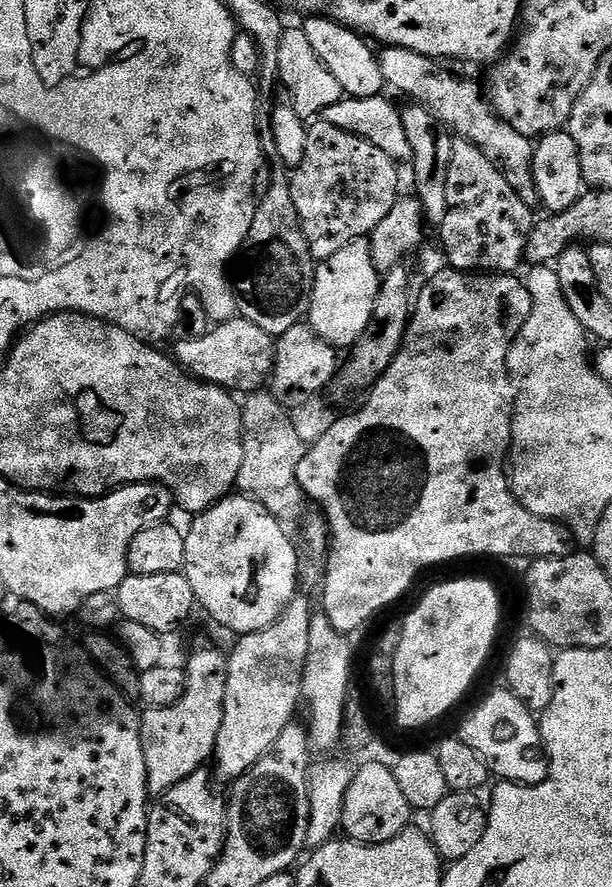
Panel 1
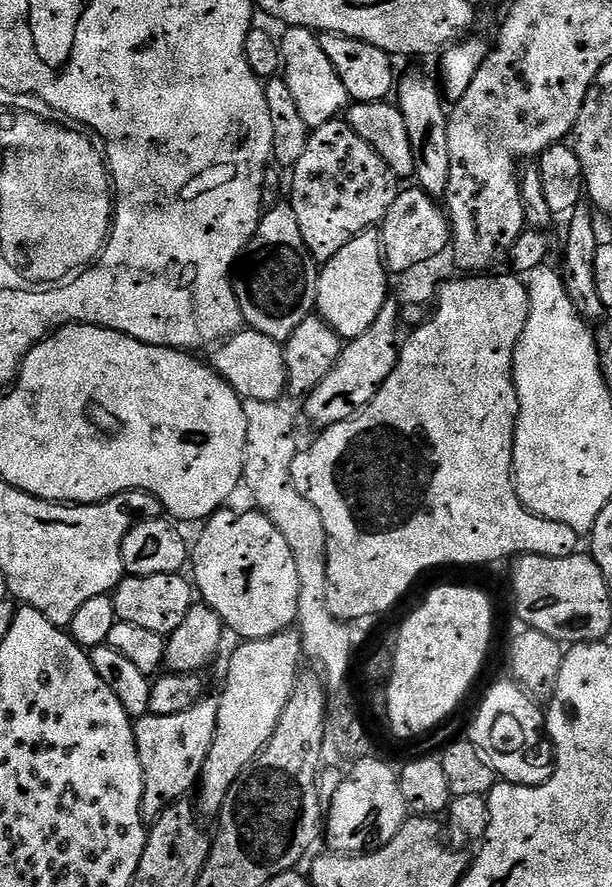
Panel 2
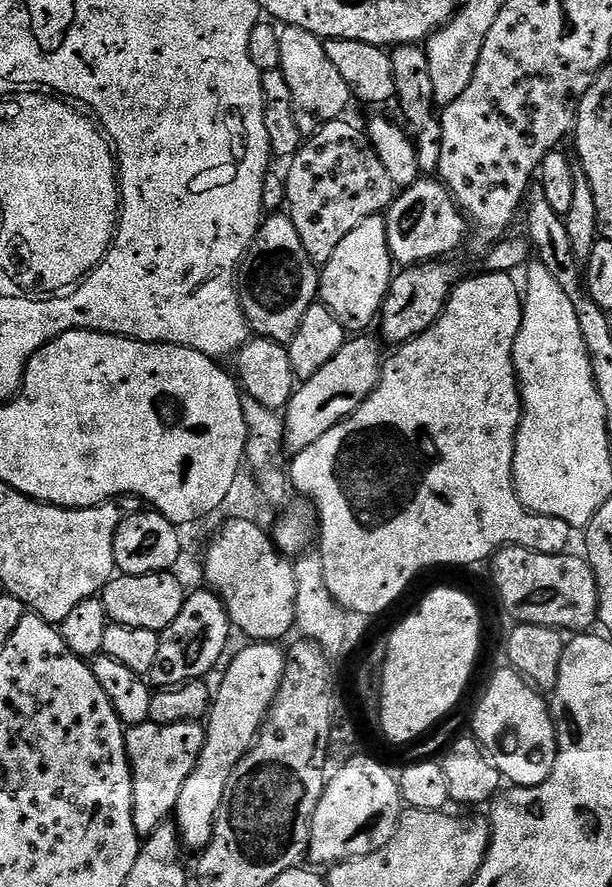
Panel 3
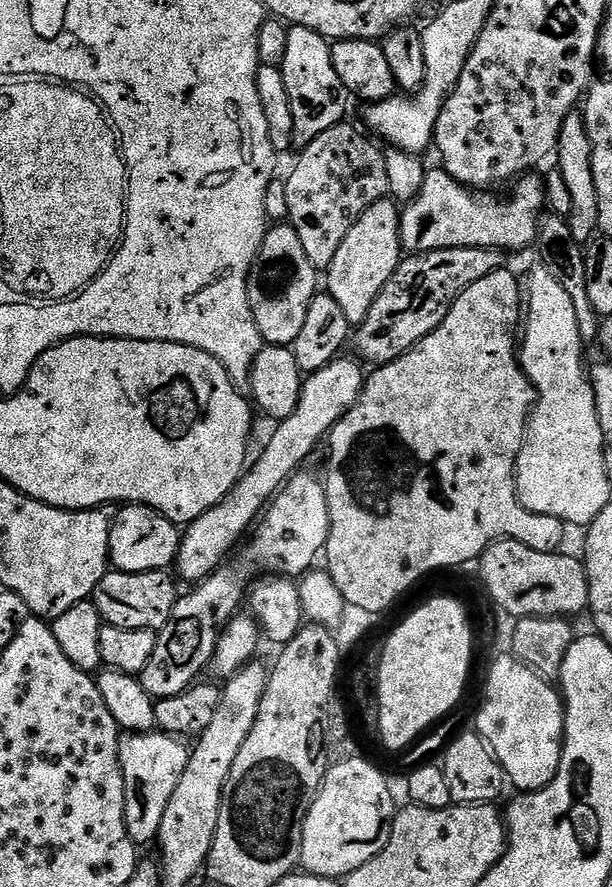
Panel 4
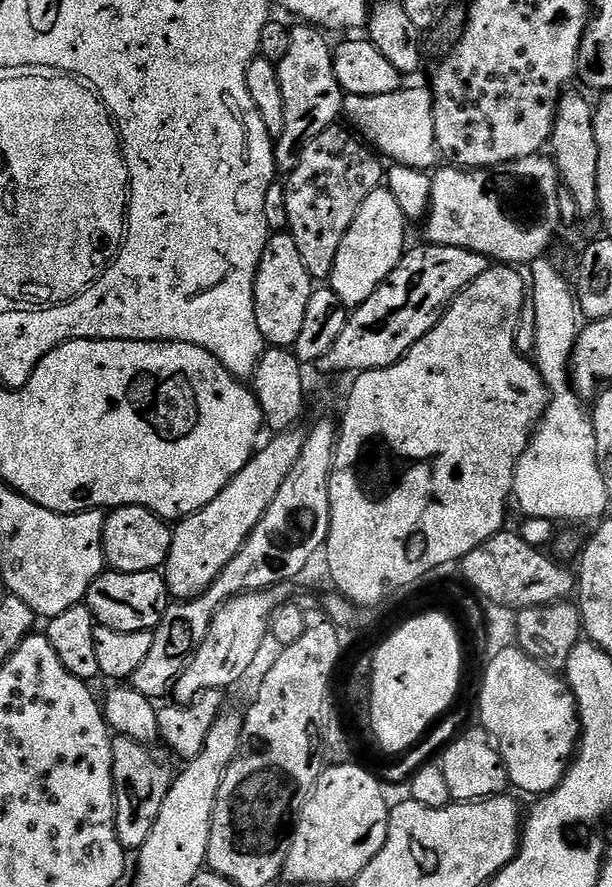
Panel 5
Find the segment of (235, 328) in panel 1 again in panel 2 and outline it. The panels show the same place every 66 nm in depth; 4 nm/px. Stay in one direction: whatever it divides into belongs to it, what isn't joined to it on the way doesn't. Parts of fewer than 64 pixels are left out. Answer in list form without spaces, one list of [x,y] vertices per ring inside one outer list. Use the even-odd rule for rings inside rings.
[[[241,330],[235,336],[223,341],[213,352],[216,353],[213,354],[212,360],[210,359],[211,367],[215,368],[218,375],[244,400],[257,400],[259,404],[270,405],[277,403],[281,399],[280,395],[285,395],[288,387],[288,375],[286,374],[284,346],[281,341],[270,338],[261,332]]]

